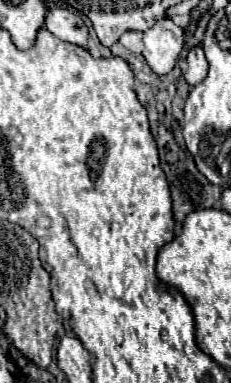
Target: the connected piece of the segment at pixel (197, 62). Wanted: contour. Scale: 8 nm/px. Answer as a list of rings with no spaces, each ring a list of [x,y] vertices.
[[[202,46],[192,48],[190,54],[188,54],[188,58],[186,58],[186,62],[188,62],[188,66],[186,66],[186,70],[184,70],[186,82],[188,82],[190,86],[200,84],[200,82],[206,78],[206,74],[208,74],[208,62],[206,62],[206,58],[204,58]]]

